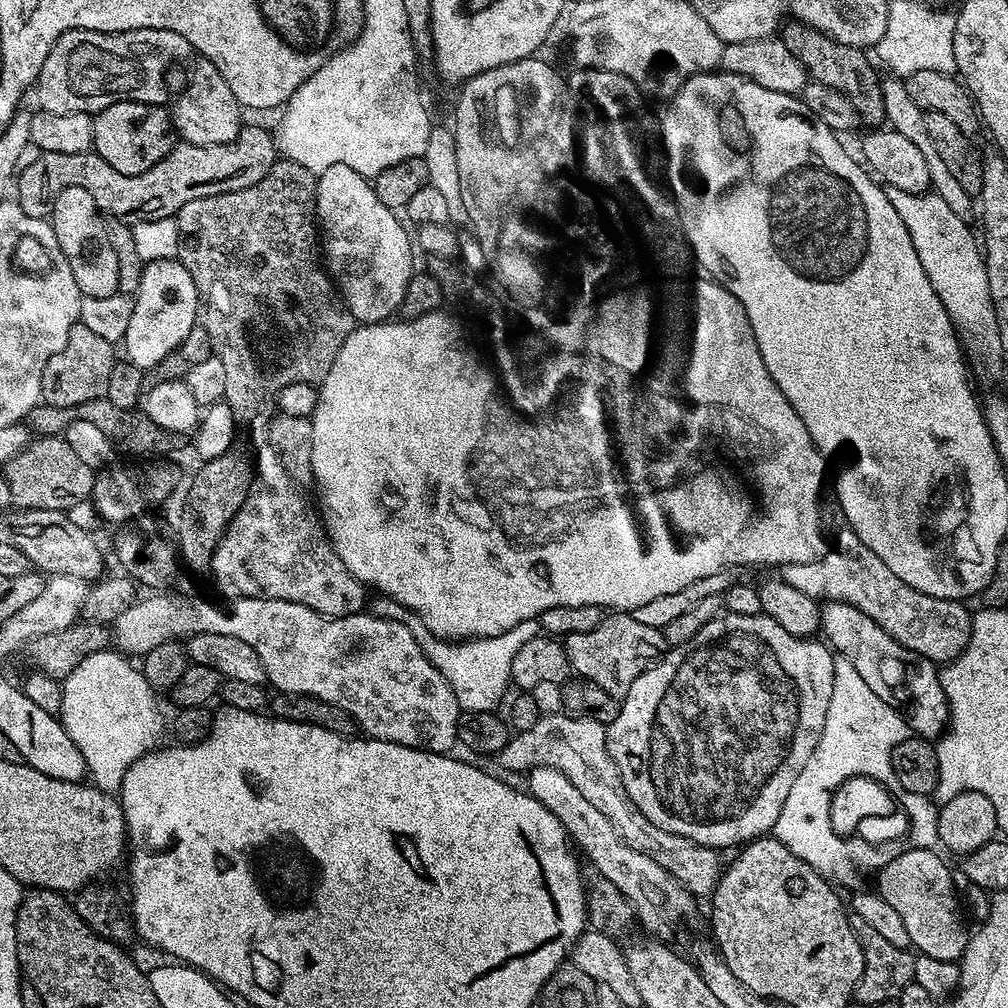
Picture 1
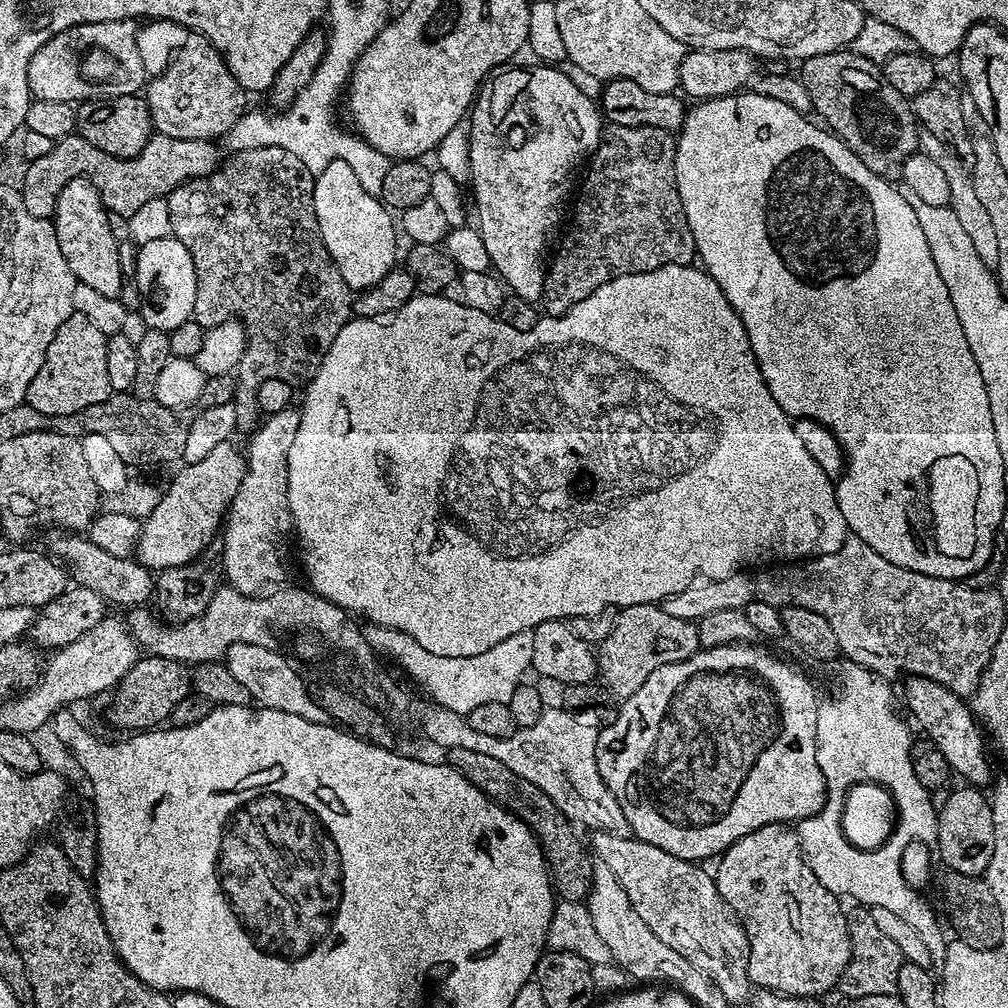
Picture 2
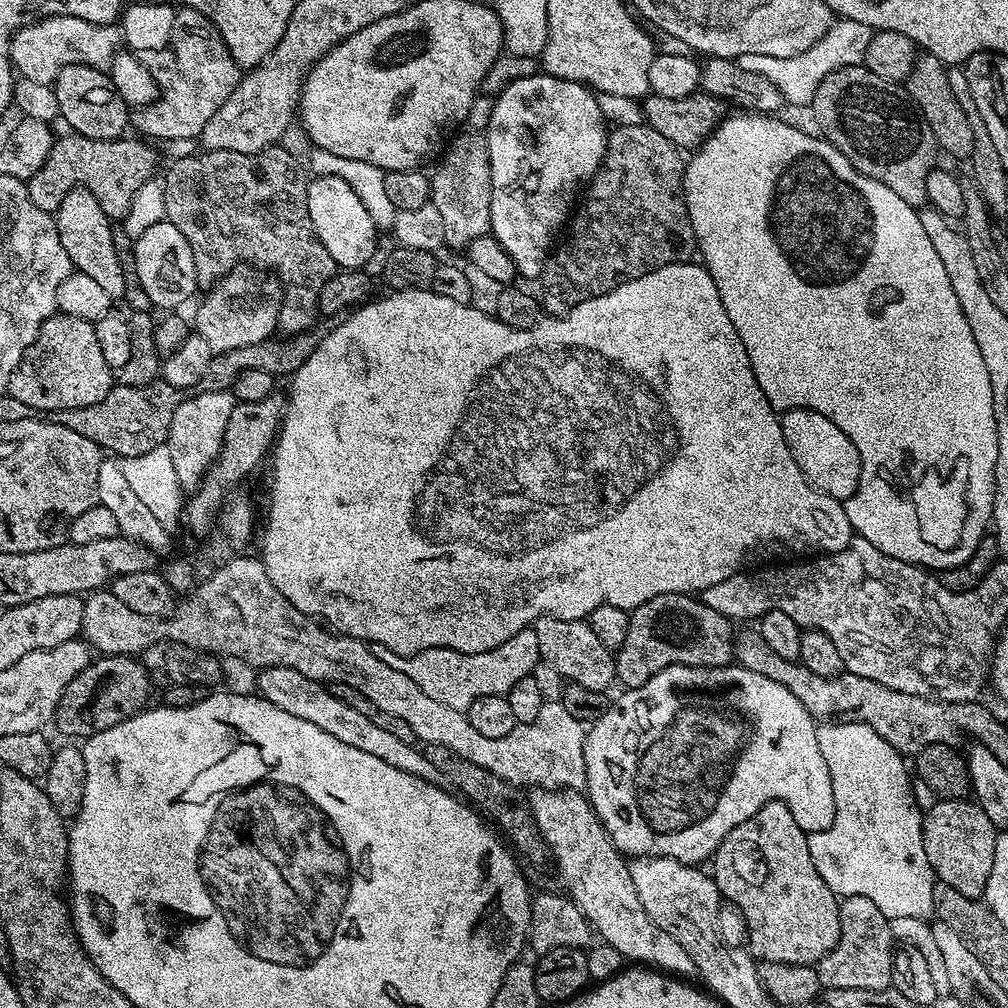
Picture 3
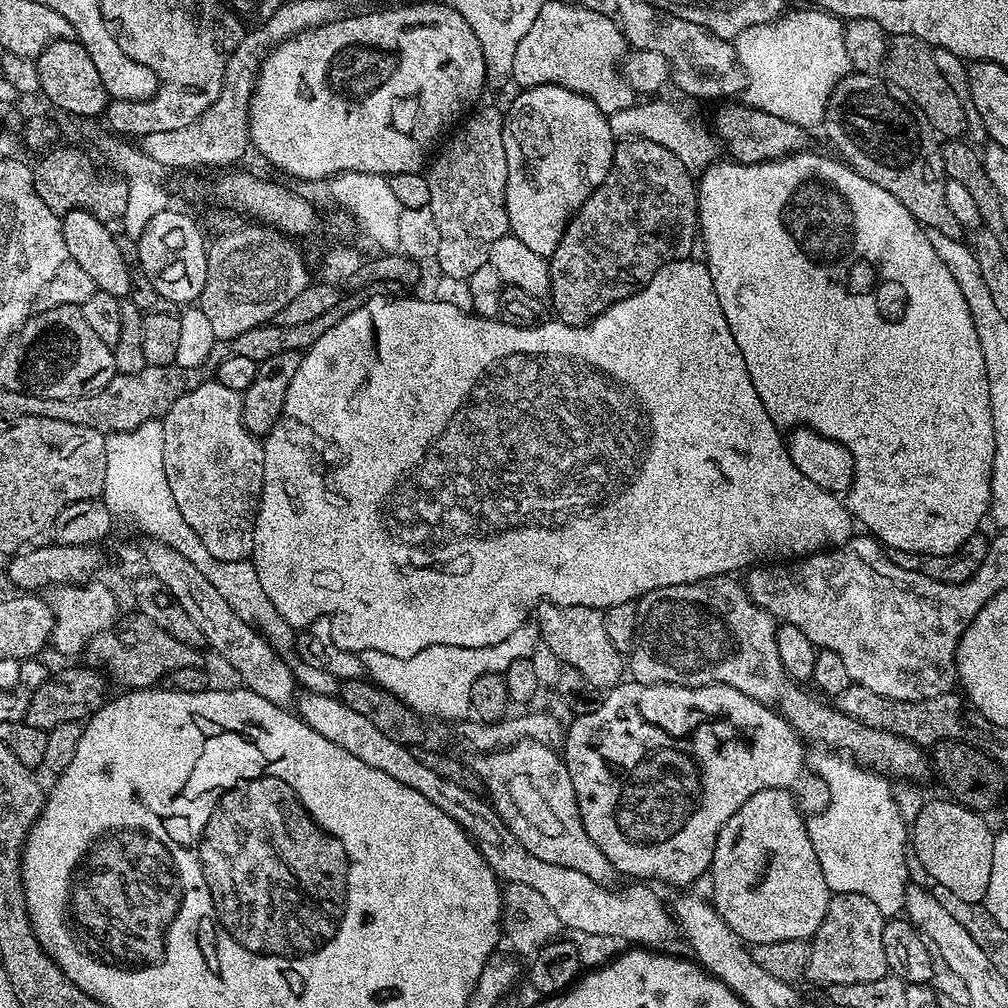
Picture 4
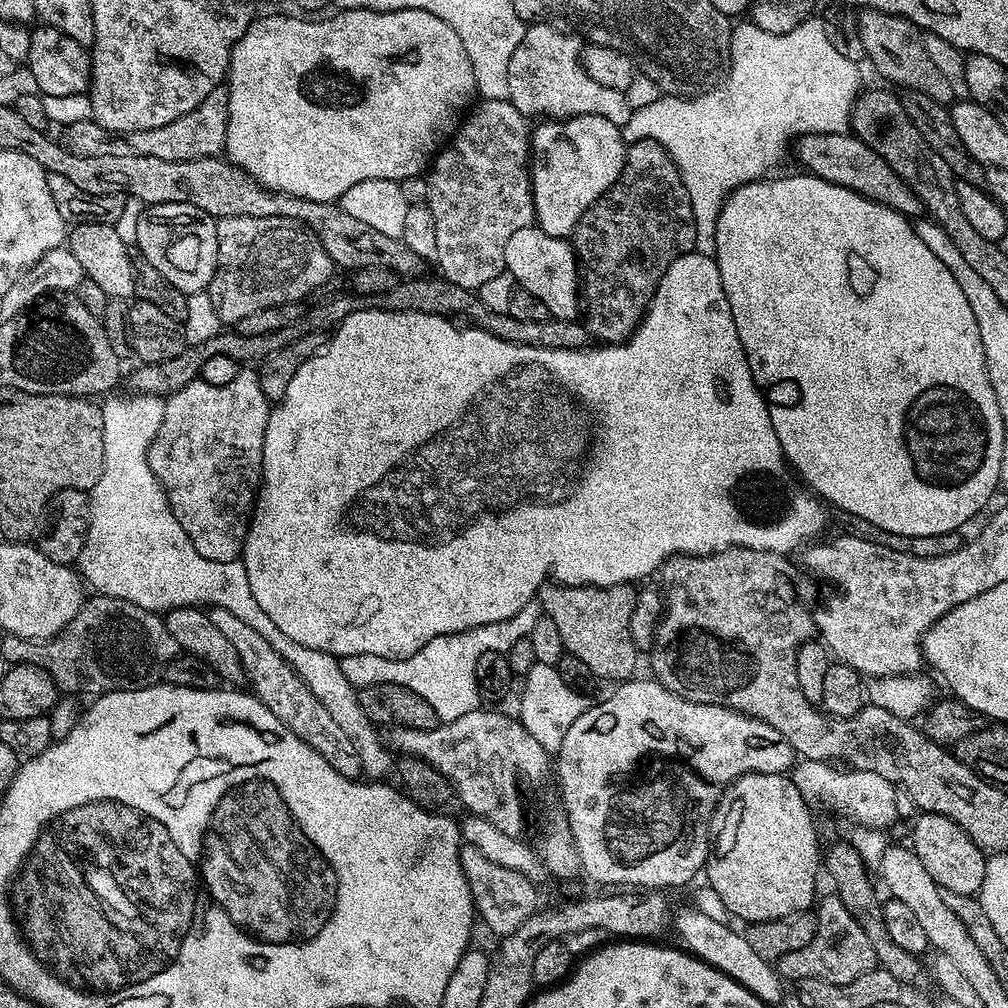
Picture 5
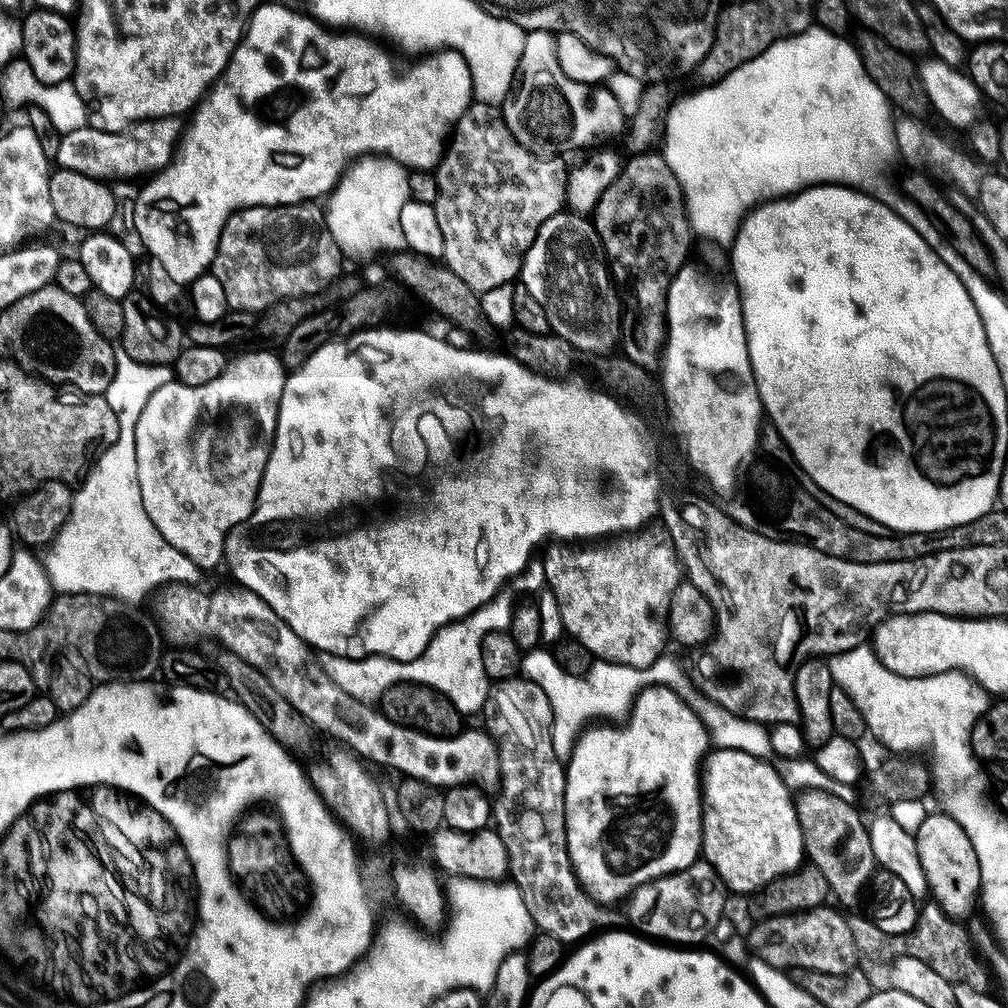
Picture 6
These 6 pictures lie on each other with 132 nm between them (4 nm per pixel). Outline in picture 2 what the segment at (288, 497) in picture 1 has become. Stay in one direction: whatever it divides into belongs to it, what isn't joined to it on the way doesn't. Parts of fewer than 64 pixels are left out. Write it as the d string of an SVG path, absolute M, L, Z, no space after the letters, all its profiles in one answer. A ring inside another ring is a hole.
M299 407L278 410L278 414L267 417L259 425L261 428L252 436L252 445L246 448L248 470L242 478L242 486L238 486L238 494L234 494L234 502L228 508L222 525L222 576L244 596L263 593L267 584L276 586L283 581L280 579L288 564L288 536L290 540L294 532L288 505L288 455L294 434L298 434L299 421Z

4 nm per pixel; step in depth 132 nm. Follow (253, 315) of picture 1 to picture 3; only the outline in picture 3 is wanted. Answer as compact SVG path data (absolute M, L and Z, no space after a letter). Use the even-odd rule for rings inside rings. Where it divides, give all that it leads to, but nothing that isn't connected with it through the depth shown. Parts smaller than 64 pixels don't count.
M280 147L264 148L261 152L255 152L254 154L238 154L237 152L226 150L216 150L214 152L200 150L197 151L197 156L184 156L181 160L174 161L169 166L168 173L163 173L162 179L164 189L166 190L166 219L168 223L173 224L182 233L182 238L186 238L186 242L190 242L190 250L194 254L197 285L204 290L210 289L241 262L248 262L244 260L261 260L266 267L273 268L277 272L273 273L286 285L286 291L282 296L282 320L285 325L288 323L287 331L295 334L309 331L315 325L312 323L318 320L318 305L320 303L322 286L326 286L326 282L330 282L330 278L336 275L338 269L334 258L330 258L330 250L326 250L326 246L322 246L322 242L310 222L308 184L306 183L306 179L304 180L303 174L300 173L300 168L296 165L295 158L286 149Z

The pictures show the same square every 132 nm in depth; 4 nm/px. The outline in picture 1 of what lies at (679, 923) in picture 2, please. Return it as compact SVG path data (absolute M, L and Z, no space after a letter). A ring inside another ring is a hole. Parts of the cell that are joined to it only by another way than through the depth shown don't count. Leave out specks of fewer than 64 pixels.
M550 766L531 768L526 774L526 780L528 795L542 802L542 806L546 806L546 810L550 810L550 814L554 814L554 818L562 822L571 843L579 849L582 856L584 851L583 859L591 862L598 871L606 874L610 882L614 882L614 886L618 886L618 890L622 890L622 894L632 904L639 927L641 924L648 931L645 933L656 934L659 928L668 928L671 924L678 923L683 916L695 914L697 897L669 872L662 870L662 866L658 866L654 858L646 858L646 854L634 850L634 846L626 846L618 830L610 826L610 818L594 810L594 805L579 792L574 782L570 782L570 778L566 778L566 774L562 774L562 770L554 770Z

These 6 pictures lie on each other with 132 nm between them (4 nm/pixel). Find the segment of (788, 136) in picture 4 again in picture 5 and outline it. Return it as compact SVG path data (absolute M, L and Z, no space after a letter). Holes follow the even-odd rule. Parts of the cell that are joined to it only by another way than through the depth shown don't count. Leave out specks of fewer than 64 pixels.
M851 131L827 132L826 134L806 134L794 140L796 160L801 169L826 182L834 182L843 188L862 194L867 200L877 200L890 210L903 216L916 218L921 215L920 199L913 194L907 180L898 178L894 170L866 142L862 142Z

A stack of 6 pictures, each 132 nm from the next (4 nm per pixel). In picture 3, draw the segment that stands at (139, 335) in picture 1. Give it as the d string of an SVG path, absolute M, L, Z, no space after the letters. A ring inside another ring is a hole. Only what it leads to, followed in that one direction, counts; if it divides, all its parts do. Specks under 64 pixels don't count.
M167 219L150 226L134 242L136 246L136 265L138 278L142 282L142 290L150 298L150 302L160 310L176 310L179 304L184 304L195 292L198 292L196 283L196 267L194 254L190 250L190 242L182 238L182 233L168 223Z

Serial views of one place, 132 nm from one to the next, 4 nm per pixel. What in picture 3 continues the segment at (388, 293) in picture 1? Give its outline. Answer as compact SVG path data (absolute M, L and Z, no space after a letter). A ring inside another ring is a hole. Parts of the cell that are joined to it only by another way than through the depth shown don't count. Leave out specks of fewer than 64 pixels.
M316 176L308 184L308 209L310 222L326 250L330 250L330 258L334 258L337 269L360 270L364 263L376 252L376 223L366 214L362 200L358 198L350 186L337 176Z

